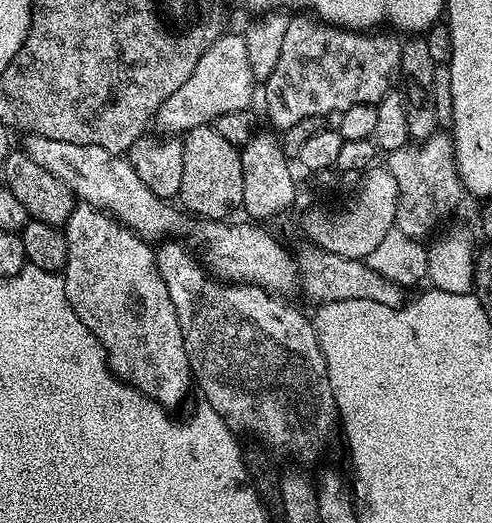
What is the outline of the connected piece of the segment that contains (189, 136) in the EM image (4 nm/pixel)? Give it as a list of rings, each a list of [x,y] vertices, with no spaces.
[[[207,125],[187,131],[182,139],[184,149],[184,181],[181,194],[194,199],[194,211],[206,221],[226,221],[235,210],[241,208],[244,201],[244,173],[242,156],[233,143],[224,141],[213,126]]]

